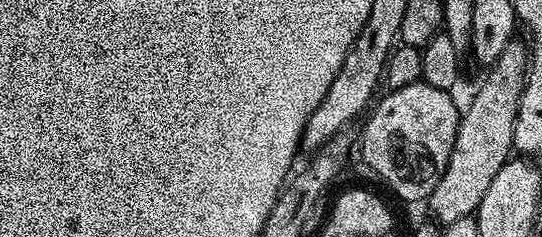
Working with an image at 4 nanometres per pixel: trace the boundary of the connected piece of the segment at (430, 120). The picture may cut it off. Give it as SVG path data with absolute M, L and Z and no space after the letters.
M423 80L417 81L415 85L389 90L385 95L387 97L382 102L379 100L365 118L367 121L362 129L361 160L366 161L376 171L379 182L386 184L400 200L425 202L436 183L440 183L444 167L448 167L452 143L456 143L460 105L450 98L451 94L447 90L432 87Z

